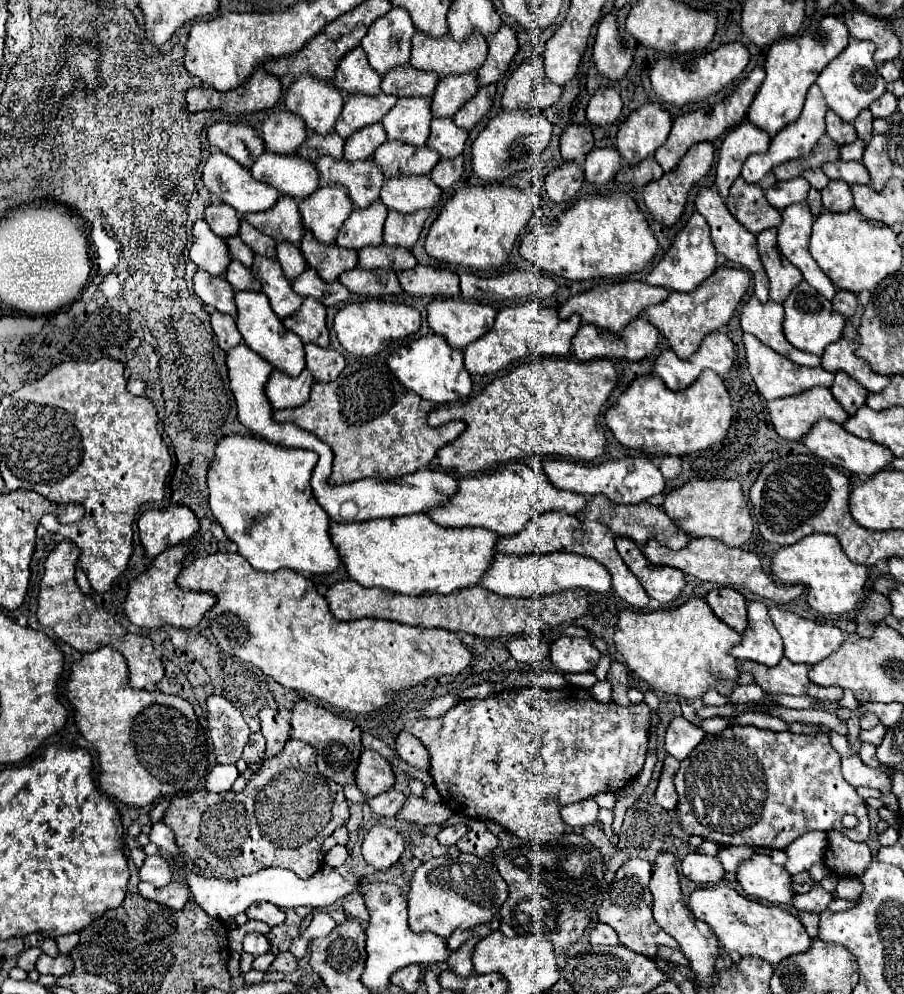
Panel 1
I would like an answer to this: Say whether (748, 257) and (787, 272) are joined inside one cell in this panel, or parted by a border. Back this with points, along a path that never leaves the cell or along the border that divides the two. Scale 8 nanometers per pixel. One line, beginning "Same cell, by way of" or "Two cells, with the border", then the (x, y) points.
Two cells, with the border (757, 235), (758, 252), (760, 253), (764, 270), (766, 271), (766, 274), (769, 278), (769, 301)

